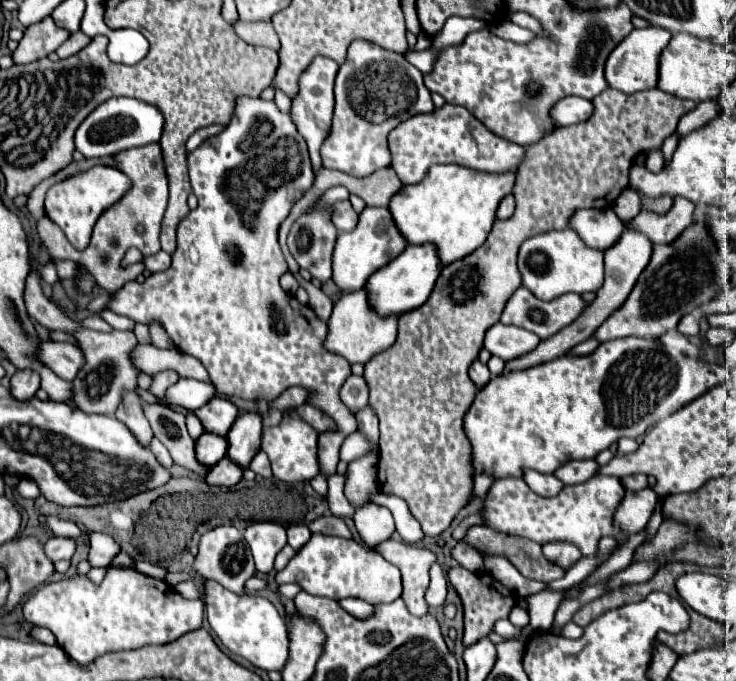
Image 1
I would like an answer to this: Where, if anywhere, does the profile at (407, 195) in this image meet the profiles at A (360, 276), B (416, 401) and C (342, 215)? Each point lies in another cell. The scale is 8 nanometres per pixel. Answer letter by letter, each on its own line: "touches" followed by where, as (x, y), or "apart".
A: touches (396, 226)
B: touches (475, 249)
C: apart

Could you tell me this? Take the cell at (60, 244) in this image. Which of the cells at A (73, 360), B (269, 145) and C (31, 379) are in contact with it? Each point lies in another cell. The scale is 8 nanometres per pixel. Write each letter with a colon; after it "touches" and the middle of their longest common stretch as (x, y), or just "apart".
A: apart
B: touches (124, 284)
C: apart

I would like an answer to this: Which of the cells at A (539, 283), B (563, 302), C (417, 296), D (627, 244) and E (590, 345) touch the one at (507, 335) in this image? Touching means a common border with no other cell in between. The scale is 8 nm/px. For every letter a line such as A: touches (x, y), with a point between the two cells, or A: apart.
A: apart
B: touches (521, 328)
C: apart
D: touches (524, 354)
E: apart

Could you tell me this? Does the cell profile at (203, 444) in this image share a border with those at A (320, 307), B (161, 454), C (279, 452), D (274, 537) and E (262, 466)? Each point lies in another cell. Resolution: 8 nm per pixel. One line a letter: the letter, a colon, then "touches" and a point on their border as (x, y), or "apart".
A: apart
B: apart
C: apart
D: apart
E: apart

